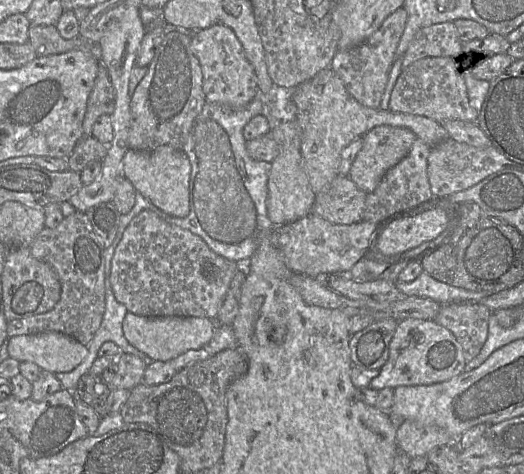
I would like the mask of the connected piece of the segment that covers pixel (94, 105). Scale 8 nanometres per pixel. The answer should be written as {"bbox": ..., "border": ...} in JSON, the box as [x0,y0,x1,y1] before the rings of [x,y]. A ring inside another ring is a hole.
{"bbox":[82,63,115,137],"border":[[[101,63],[93,88],[89,94],[82,129],[83,137],[90,136],[96,119],[104,114],[112,114],[115,109],[115,89],[106,66]]]}

